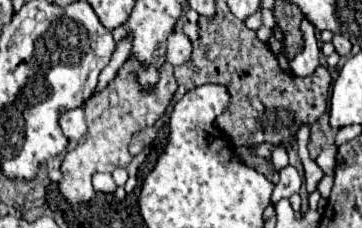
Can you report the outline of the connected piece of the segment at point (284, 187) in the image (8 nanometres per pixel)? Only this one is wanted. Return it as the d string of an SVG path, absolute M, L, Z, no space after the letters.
M293 166L283 168L279 172L279 176L281 176L281 180L279 180L279 184L275 186L275 190L271 194L271 202L273 204L277 204L283 198L289 198L291 194L299 192L299 188L301 188L301 176L299 176L299 172Z

